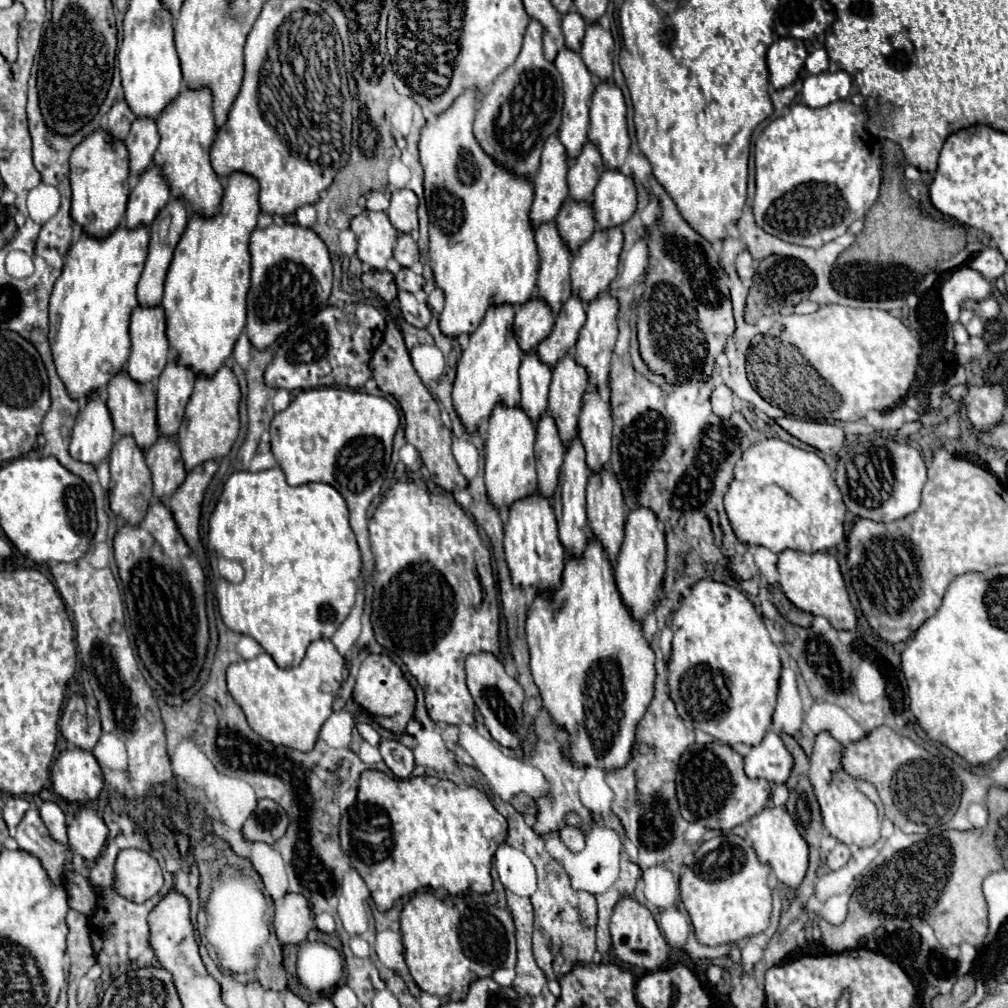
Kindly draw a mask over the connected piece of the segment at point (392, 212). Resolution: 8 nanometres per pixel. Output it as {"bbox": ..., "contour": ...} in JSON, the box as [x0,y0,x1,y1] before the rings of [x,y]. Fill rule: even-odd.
{"bbox":[388,189,418,233],"contour":[[[398,189],[392,191],[390,197],[390,207],[388,207],[388,219],[390,223],[402,231],[402,233],[412,233],[418,229],[418,197],[410,189]]]}

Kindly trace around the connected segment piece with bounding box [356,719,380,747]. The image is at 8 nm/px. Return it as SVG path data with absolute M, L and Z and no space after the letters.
M356 719L356 729L360 731L360 735L362 735L370 745L374 745L374 747L376 747L376 745L380 743L380 735L376 733L376 729L374 729L372 725L362 723L362 721L358 721L358 719Z

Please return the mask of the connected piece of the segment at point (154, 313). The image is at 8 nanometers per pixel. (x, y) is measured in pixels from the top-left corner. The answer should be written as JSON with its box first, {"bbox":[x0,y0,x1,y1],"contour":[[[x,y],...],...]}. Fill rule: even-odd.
{"bbox":[126,307,170,385],"contour":[[[136,307],[132,313],[132,321],[130,321],[130,339],[132,339],[132,353],[130,353],[128,367],[126,367],[128,377],[140,385],[156,383],[170,355],[170,343],[166,339],[164,309],[162,307]]]}

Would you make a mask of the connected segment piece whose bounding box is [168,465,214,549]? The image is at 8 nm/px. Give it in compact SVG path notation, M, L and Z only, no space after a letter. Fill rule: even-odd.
M204 465L192 469L186 481L176 489L176 493L168 501L168 509L182 533L184 541L194 549L200 541L198 527L200 527L200 507L204 501L204 493L210 485L214 471L206 471Z

